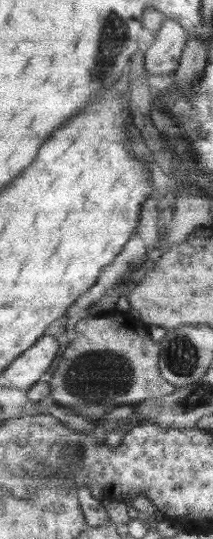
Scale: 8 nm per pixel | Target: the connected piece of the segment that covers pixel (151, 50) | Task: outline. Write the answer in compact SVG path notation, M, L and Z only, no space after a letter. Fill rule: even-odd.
M168 18L154 35L154 43L145 52L145 69L148 75L173 74L181 61L189 35L182 26Z

